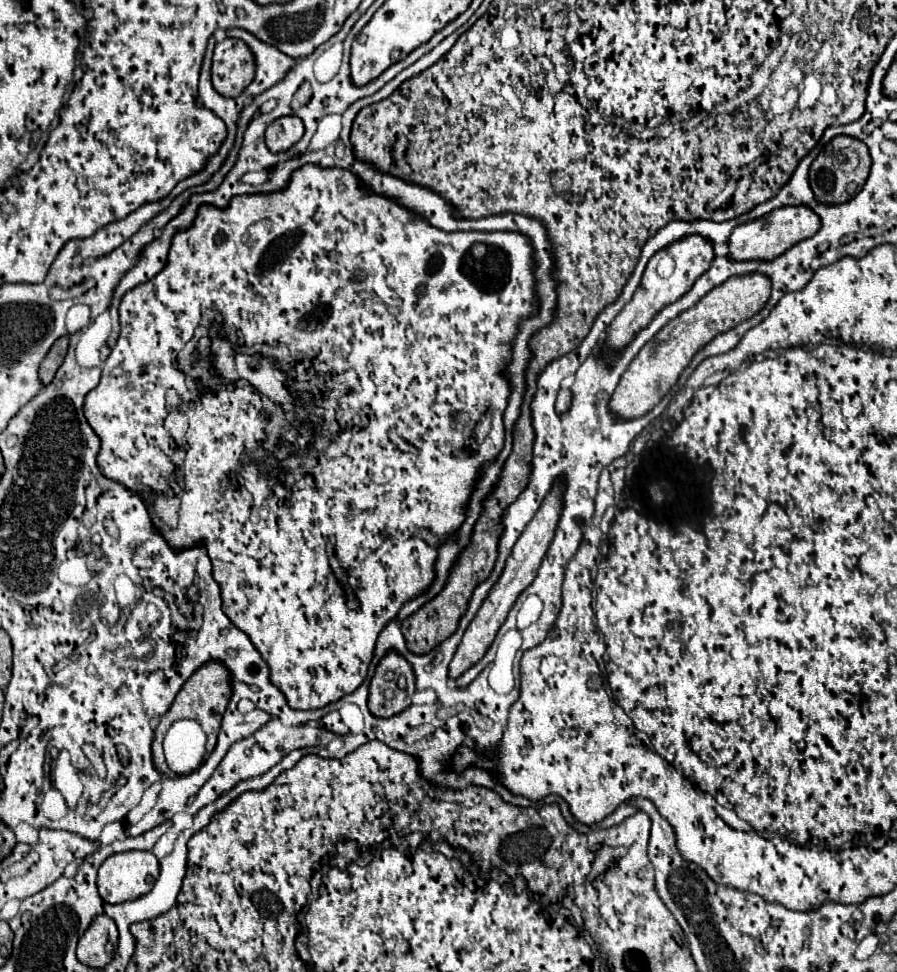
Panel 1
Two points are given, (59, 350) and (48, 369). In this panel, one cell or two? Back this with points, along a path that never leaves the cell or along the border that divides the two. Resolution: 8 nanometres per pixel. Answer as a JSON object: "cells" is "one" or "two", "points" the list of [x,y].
{"cells":"one","points":[[54,359]]}

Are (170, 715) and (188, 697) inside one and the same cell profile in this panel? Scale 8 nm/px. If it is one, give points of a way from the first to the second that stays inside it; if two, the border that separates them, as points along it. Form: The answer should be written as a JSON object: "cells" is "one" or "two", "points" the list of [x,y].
{"cells":"one","points":[[178,708]]}

